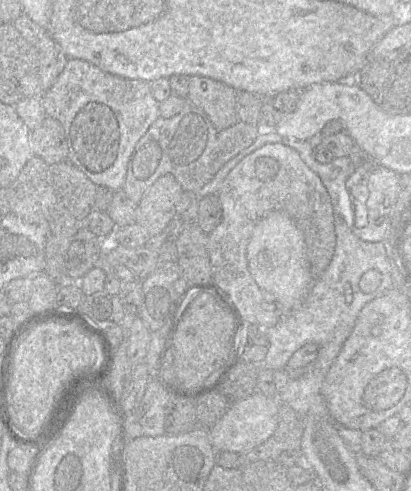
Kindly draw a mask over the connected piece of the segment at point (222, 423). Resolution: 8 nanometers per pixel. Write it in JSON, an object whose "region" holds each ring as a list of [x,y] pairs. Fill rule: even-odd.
{"region":[[[256,391],[244,399],[232,402],[224,416],[209,429],[212,446],[216,452],[230,451],[246,455],[273,435],[278,422],[279,400]]]}

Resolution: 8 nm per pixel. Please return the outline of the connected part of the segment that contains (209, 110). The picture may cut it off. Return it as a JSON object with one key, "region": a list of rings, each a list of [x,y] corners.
{"region":[[[191,76],[188,102],[201,108],[218,129],[235,125],[239,119],[236,112],[237,91],[212,78]]]}

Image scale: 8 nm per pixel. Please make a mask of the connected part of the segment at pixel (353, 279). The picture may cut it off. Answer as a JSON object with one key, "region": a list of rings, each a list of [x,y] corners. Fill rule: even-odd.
{"region":[[[260,126],[260,134],[254,143],[230,159],[211,181],[196,192],[197,199],[202,199],[209,194],[217,194],[226,176],[239,162],[265,144],[270,143],[282,143],[296,150],[304,163],[321,179],[333,206],[336,248],[329,266],[320,277],[315,279],[304,301],[290,312],[286,312],[276,325],[263,329],[269,341],[269,348],[262,367],[267,367],[272,371],[283,369],[286,367],[290,357],[299,348],[308,343],[317,344],[319,346],[318,356],[312,363],[307,365],[307,372],[303,376],[307,378],[307,385],[317,384],[317,396],[321,397],[325,402],[320,393],[320,388],[329,368],[352,333],[364,306],[380,297],[384,292],[393,289],[393,267],[387,256],[386,244],[384,242],[361,240],[352,232],[346,222],[346,207],[350,209],[350,214],[355,217],[350,195],[346,190],[346,181],[354,170],[350,158],[334,157],[330,163],[320,163],[314,157],[314,142],[310,140],[282,137],[275,129],[263,129]],[[369,270],[381,272],[382,282],[374,292],[364,293],[360,289],[360,280]]]}

